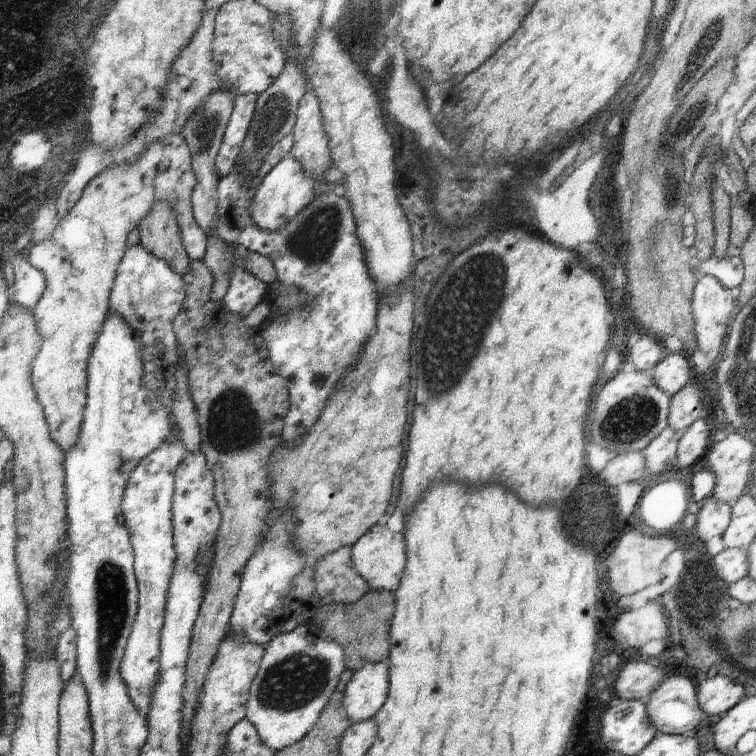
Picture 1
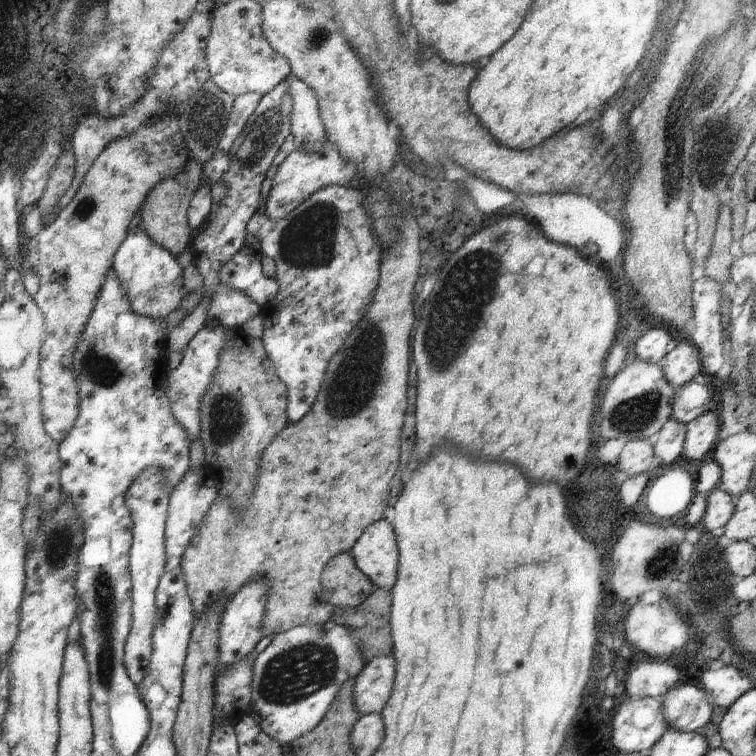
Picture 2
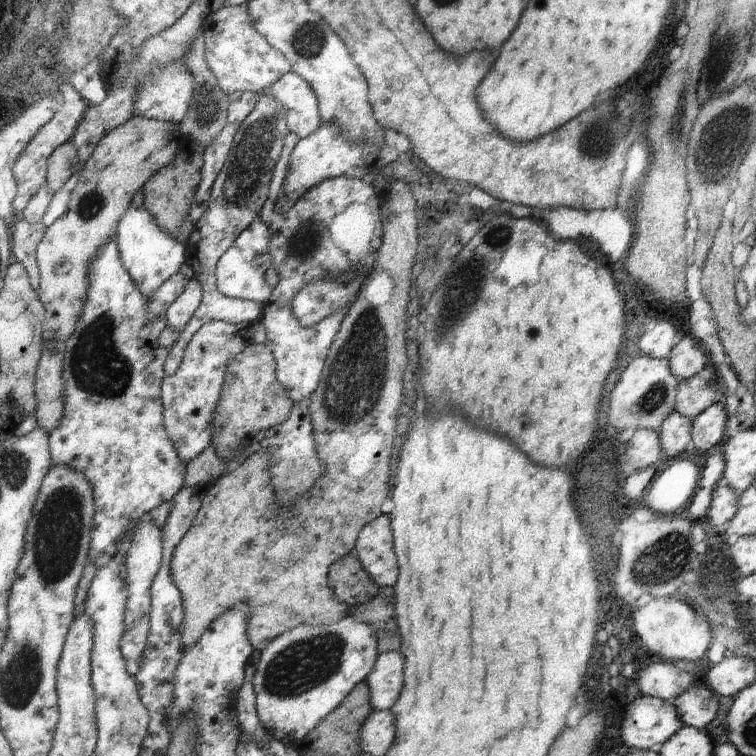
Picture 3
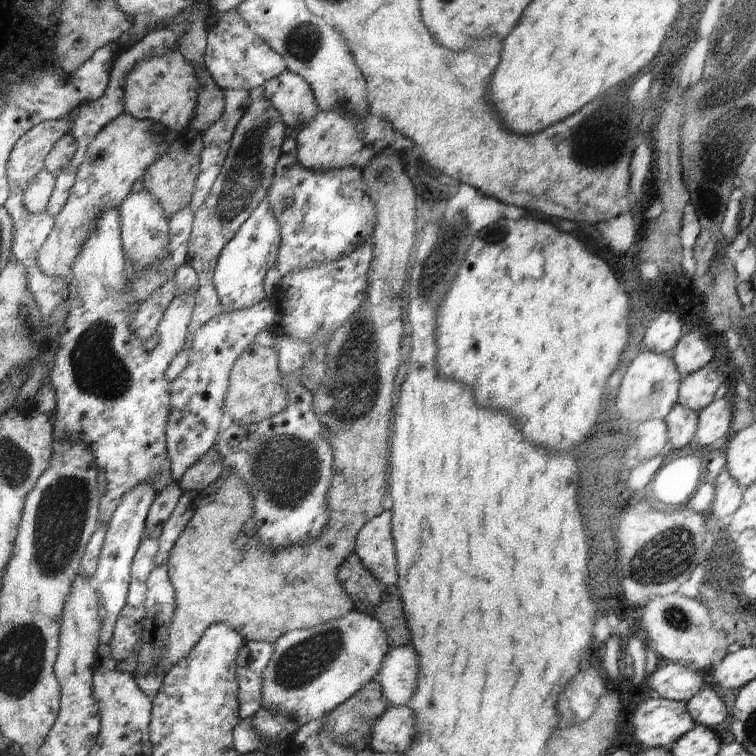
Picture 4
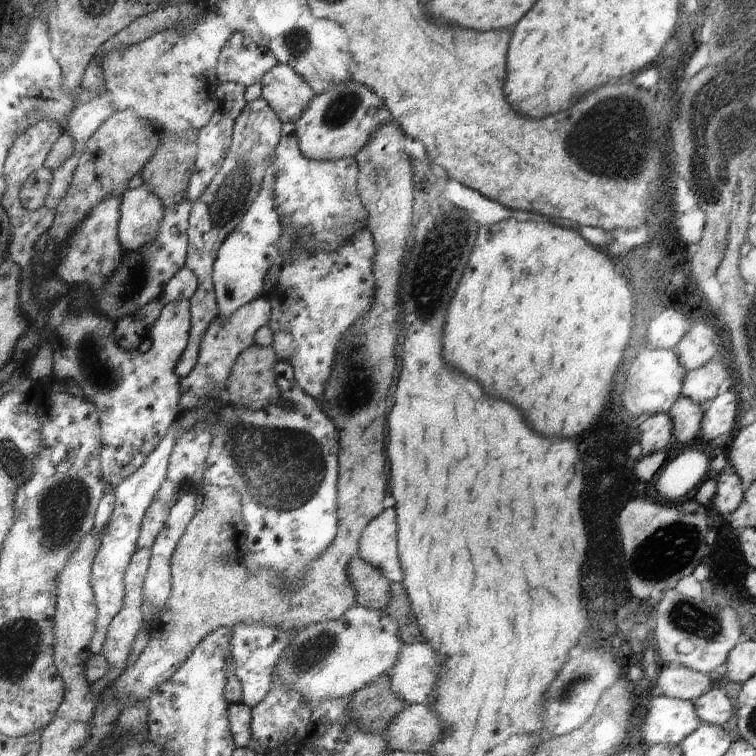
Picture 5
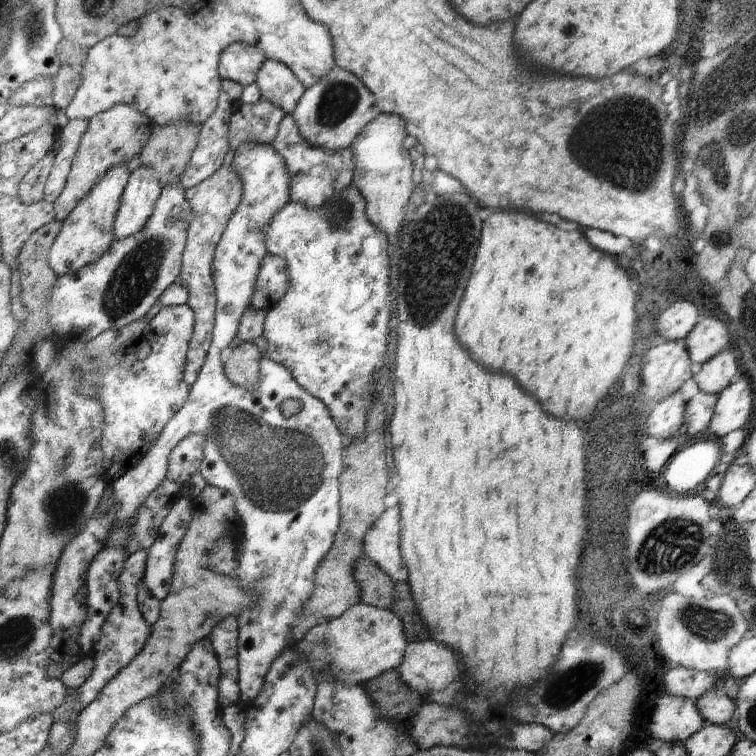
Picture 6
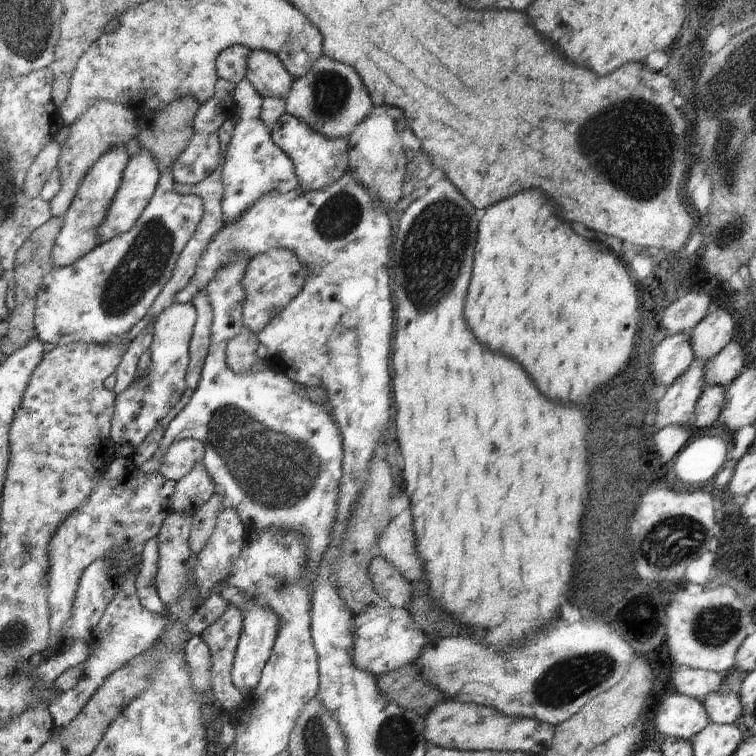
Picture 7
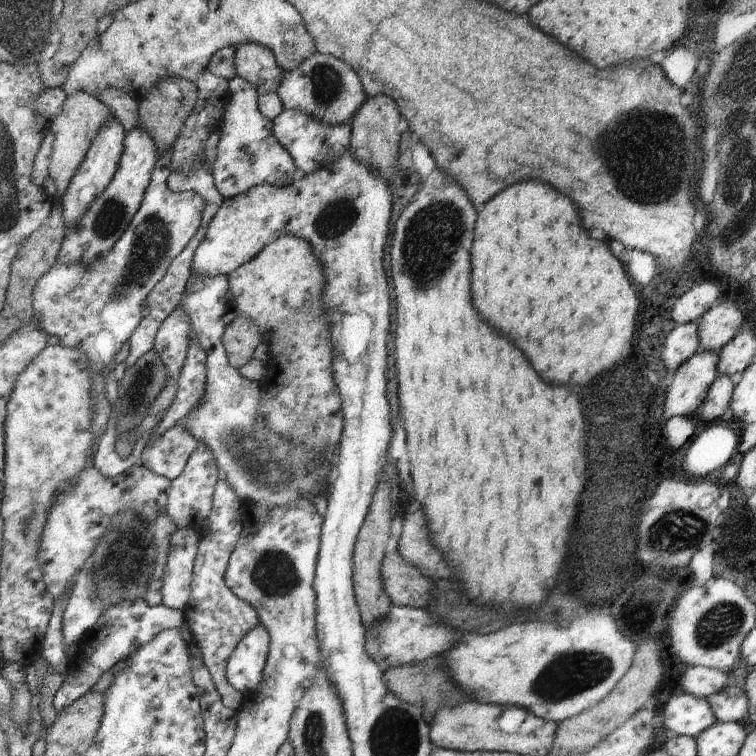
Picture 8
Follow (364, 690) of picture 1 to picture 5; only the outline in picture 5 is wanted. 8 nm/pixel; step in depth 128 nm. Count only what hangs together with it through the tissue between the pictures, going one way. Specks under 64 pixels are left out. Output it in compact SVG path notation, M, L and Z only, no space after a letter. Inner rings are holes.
M406 643L386 673L391 692L406 703L431 703L434 688L434 652L426 644Z

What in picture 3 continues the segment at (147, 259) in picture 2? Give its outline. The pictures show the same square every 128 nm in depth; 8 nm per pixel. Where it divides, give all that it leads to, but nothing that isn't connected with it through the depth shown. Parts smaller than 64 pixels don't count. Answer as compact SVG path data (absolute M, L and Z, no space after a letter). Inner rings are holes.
M130 207L120 219L115 238L122 266L146 302L154 296L162 284L175 275L179 268L185 264L185 255L187 254L185 244L164 232L145 208L139 210Z

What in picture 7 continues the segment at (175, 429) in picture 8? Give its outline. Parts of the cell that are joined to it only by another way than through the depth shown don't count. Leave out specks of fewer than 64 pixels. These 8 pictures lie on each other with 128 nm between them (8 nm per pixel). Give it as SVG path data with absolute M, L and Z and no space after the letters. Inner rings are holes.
M184 439L173 442L158 466L158 472L164 478L177 483L196 466L196 463L202 462L204 455L205 448L202 441Z

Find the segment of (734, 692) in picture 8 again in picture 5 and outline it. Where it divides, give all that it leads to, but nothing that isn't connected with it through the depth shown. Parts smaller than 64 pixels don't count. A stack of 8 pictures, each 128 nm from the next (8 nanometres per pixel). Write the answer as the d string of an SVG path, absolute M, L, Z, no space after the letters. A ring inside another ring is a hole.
M710 688L693 703L701 722L709 725L722 726L735 713L735 706L732 706L723 689Z

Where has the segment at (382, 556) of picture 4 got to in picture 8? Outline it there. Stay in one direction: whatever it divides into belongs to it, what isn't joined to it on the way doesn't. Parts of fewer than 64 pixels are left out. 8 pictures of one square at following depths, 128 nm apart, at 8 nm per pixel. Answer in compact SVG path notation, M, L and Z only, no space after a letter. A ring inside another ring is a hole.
M422 510L403 518L403 529L398 540L397 552L406 562L427 578L448 578L450 570L444 564L440 552L428 542L428 528Z

